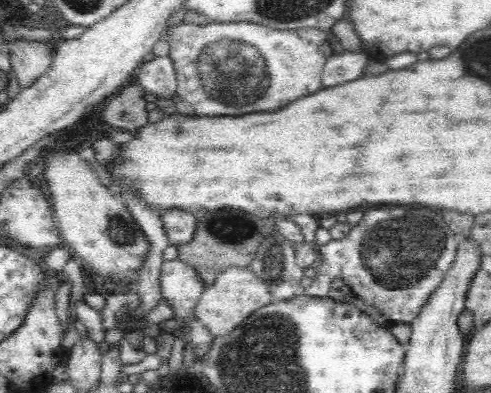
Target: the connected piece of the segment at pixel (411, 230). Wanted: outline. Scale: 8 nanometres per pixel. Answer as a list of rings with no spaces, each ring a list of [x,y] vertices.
[[[430,208],[368,210],[364,220],[353,226],[347,236],[332,239],[321,248],[322,264],[317,268],[317,276],[301,293],[326,297],[329,280],[341,276],[352,294],[376,306],[386,319],[410,324],[450,268],[459,240],[440,213]]]

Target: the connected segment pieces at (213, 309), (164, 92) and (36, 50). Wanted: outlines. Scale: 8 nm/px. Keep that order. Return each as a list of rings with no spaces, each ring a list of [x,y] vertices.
[[[232,265],[225,268],[224,272],[216,277],[214,284],[200,295],[199,302],[195,306],[195,320],[213,339],[226,338],[232,335],[244,320],[248,320],[257,310],[270,303],[270,291],[266,281],[252,275],[249,266],[244,268]]]
[[[169,55],[155,56],[143,62],[134,73],[134,80],[142,85],[150,98],[169,98],[176,94],[176,77]]]
[[[13,40],[10,46],[11,67],[21,89],[34,84],[48,69],[53,61],[54,51],[48,43],[24,43]]]

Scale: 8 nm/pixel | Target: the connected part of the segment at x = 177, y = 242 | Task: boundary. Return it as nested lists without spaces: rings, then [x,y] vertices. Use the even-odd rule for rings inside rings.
[[[170,209],[161,214],[160,220],[168,245],[179,246],[188,244],[195,235],[197,217],[182,209]]]

